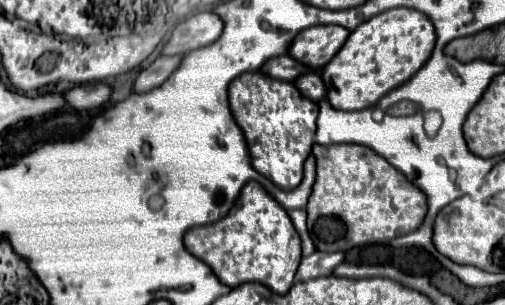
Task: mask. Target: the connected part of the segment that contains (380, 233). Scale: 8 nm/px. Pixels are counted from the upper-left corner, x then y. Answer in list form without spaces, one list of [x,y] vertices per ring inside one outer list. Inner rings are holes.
[[[314,144],[312,152],[316,156],[318,172],[306,212],[308,212],[308,232],[314,240],[316,250],[338,252],[364,244],[388,242],[396,236],[414,232],[424,222],[424,216],[428,212],[426,194],[418,186],[408,182],[404,174],[400,174],[390,162],[386,162],[374,150],[368,150],[366,146],[360,144],[330,144],[330,146]]]

